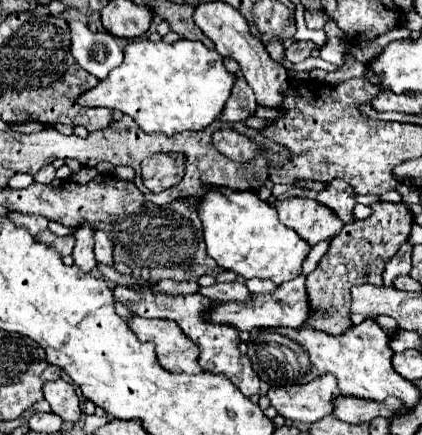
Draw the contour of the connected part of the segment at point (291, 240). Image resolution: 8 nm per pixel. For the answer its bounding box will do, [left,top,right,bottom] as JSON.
[198,186,310,284]

